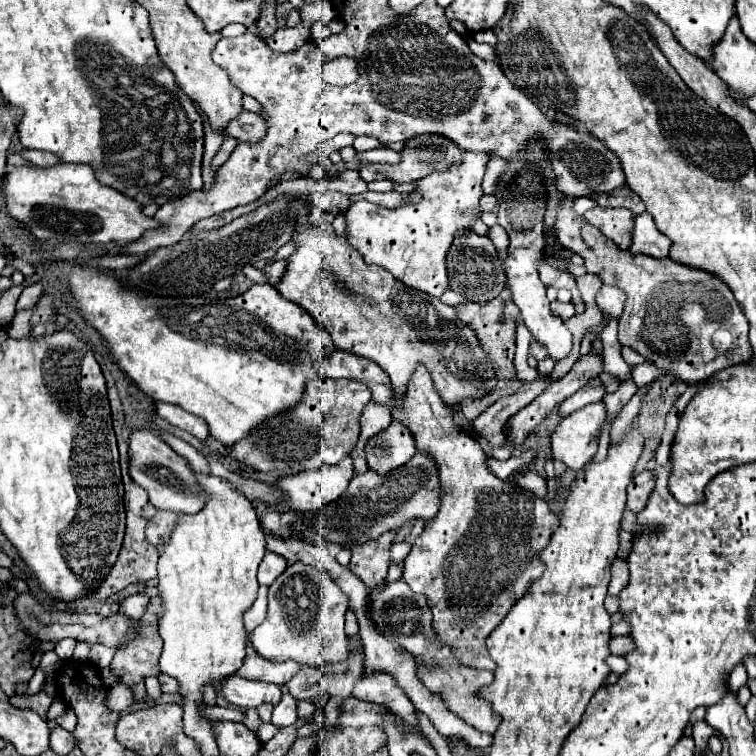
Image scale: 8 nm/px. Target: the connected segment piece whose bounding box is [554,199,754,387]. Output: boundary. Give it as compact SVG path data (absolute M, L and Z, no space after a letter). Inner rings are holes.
M574 199L560 201L556 221L554 221L554 233L556 233L558 243L564 249L584 259L584 267L588 273L598 275L604 285L612 285L612 287L618 285L618 289L622 289L628 295L628 311L622 313L620 325L618 325L620 343L626 347L632 347L634 351L644 355L652 365L676 377L686 387L700 385L708 377L712 377L716 371L754 357L750 341L748 341L748 321L742 309L738 307L734 295L730 293L730 289L718 277L680 265L668 257L652 259L646 255L632 255L630 251L622 253L614 241L604 237L598 229L590 227L590 223L586 223L584 217L578 217L574 213ZM718 333L726 333L728 339L716 341Z

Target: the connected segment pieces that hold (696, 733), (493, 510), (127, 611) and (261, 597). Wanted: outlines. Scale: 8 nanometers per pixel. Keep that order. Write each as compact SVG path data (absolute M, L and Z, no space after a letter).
M698 721L694 725L694 731L692 731L692 739L696 745L708 745L708 739L714 735L714 729L706 723L706 721Z
M424 365L416 367L416 373L412 375L404 397L404 407L392 409L392 419L410 429L420 451L428 451L436 459L442 479L440 511L424 527L422 535L412 545L412 551L408 553L404 563L402 579L416 593L426 595L434 615L432 627L438 633L440 641L452 647L452 653L460 659L460 663L476 669L494 671L496 665L488 655L486 637L496 629L496 625L502 623L512 605L520 597L524 597L532 581L536 581L544 573L546 565L540 559L540 551L548 545L550 533L558 529L558 515L548 509L548 503L544 499L526 489L520 489L518 485L500 481L490 473L480 443L462 433L458 425L454 425L454 411L446 407L438 397L430 373Z
M126 597L122 603L120 603L120 611L118 615L124 615L124 617L132 617L132 619L140 619L144 609L148 605L148 597Z
M260 585L258 597L254 607L250 607L244 614L244 626L248 633L251 633L266 618L268 605L268 587Z

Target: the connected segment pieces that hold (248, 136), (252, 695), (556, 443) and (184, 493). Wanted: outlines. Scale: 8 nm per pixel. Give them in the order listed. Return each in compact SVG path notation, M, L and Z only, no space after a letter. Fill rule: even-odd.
M242 111L226 127L226 133L236 137L238 141L258 141L264 135L264 131L266 131L266 125L264 125L262 117L256 113L250 113L250 111Z
M228 677L224 683L218 685L216 691L236 707L258 707L262 703L278 705L282 699L280 685L248 681L242 677Z
M604 401L590 403L564 421L552 433L552 455L570 469L584 469L598 449L598 437L606 421Z
M148 429L132 431L128 445L130 445L128 449L130 477L138 487L142 487L148 493L148 499L156 509L166 509L176 513L198 513L202 509L204 503L198 493L200 489L194 475L190 473L186 459L176 455L158 435L154 435Z

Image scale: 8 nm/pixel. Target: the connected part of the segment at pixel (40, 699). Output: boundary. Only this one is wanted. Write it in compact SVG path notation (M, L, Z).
M40 691L40 693L30 695L30 697L14 695L14 697L10 697L10 703L12 703L14 707L18 707L18 709L30 709L30 711L36 711L42 719L46 719L46 713L48 713L48 709L50 709L50 705L52 705L54 699L56 699L56 697L52 697L52 695L44 693L44 691Z

